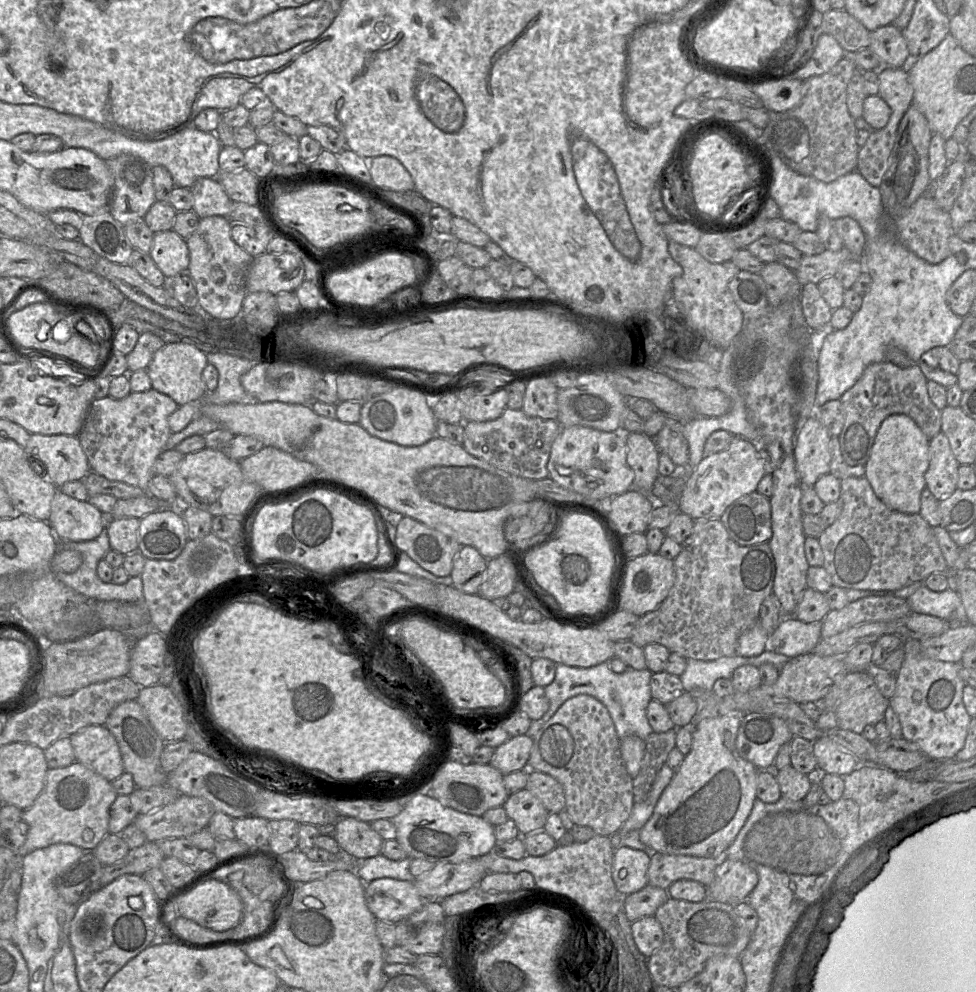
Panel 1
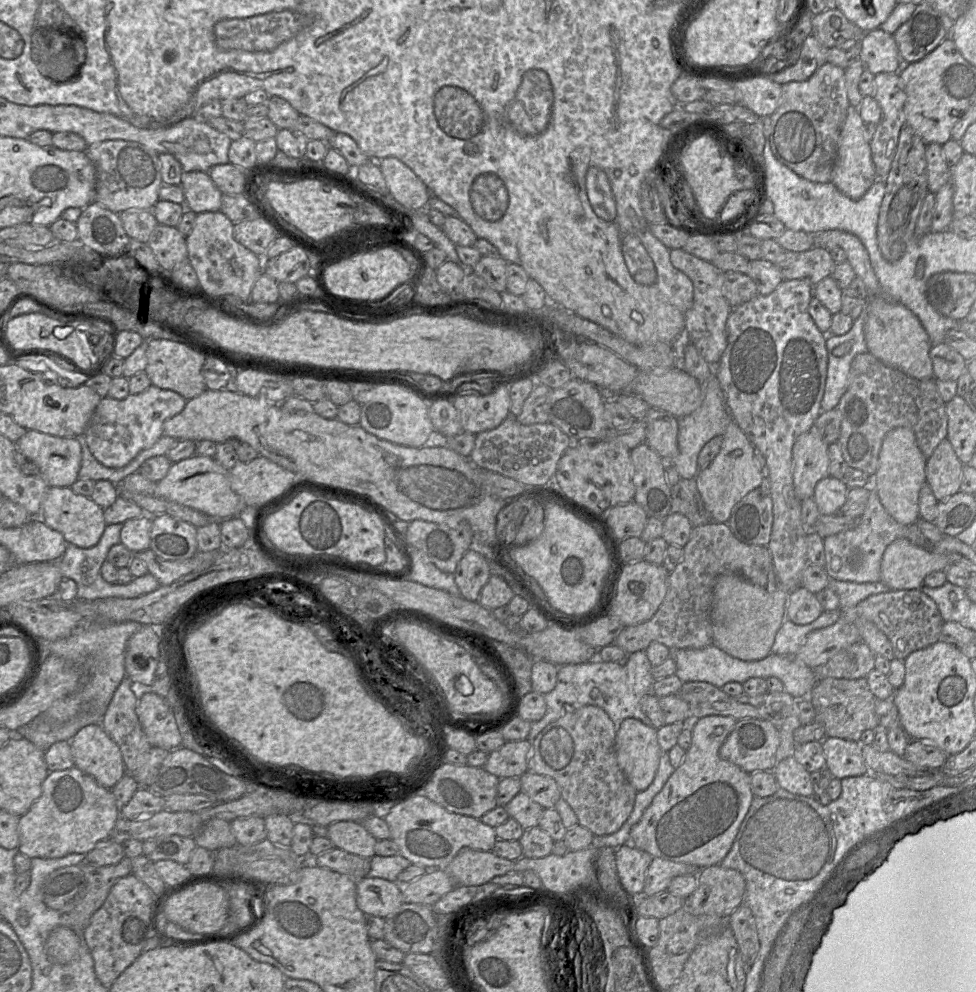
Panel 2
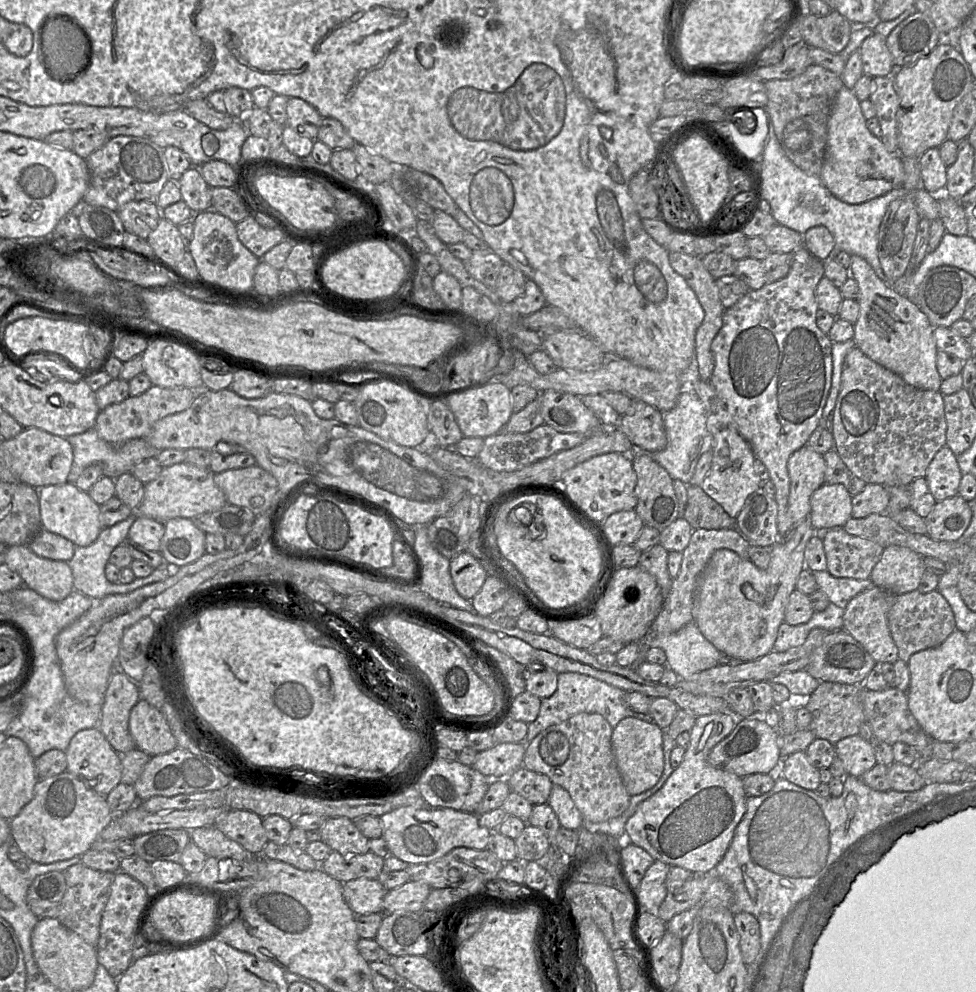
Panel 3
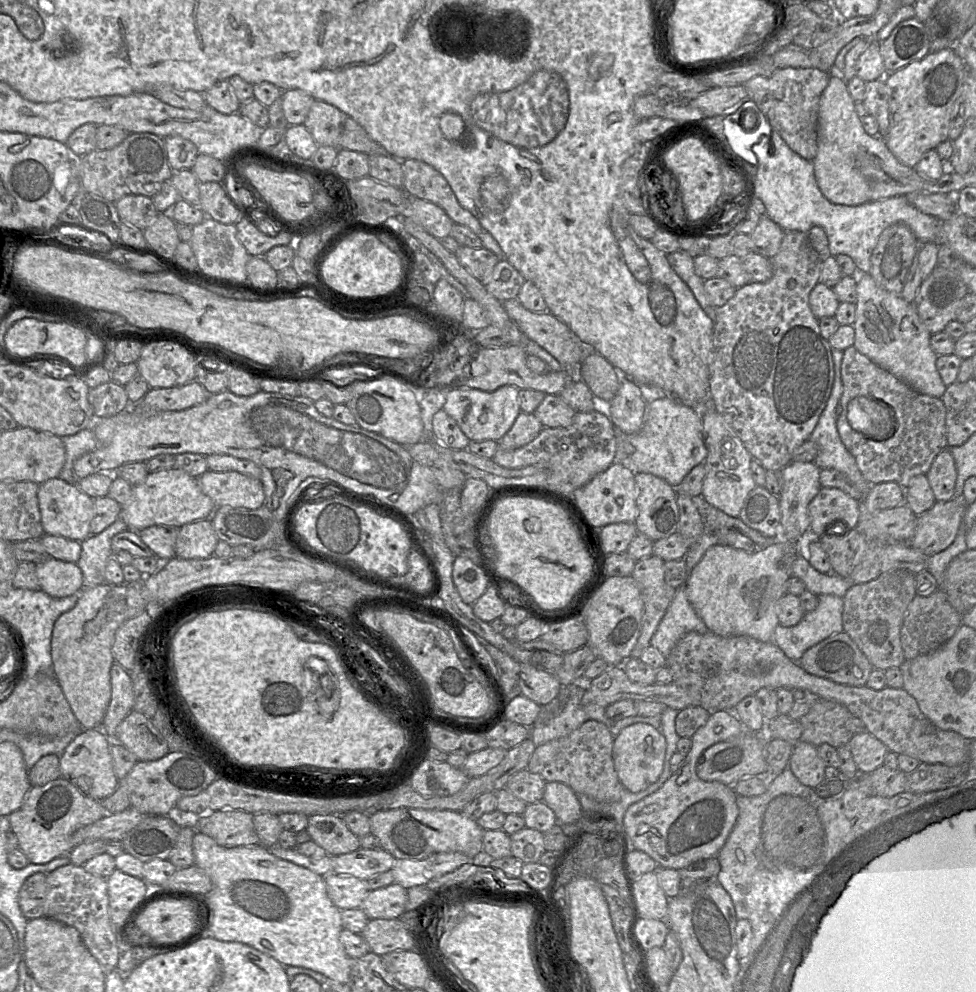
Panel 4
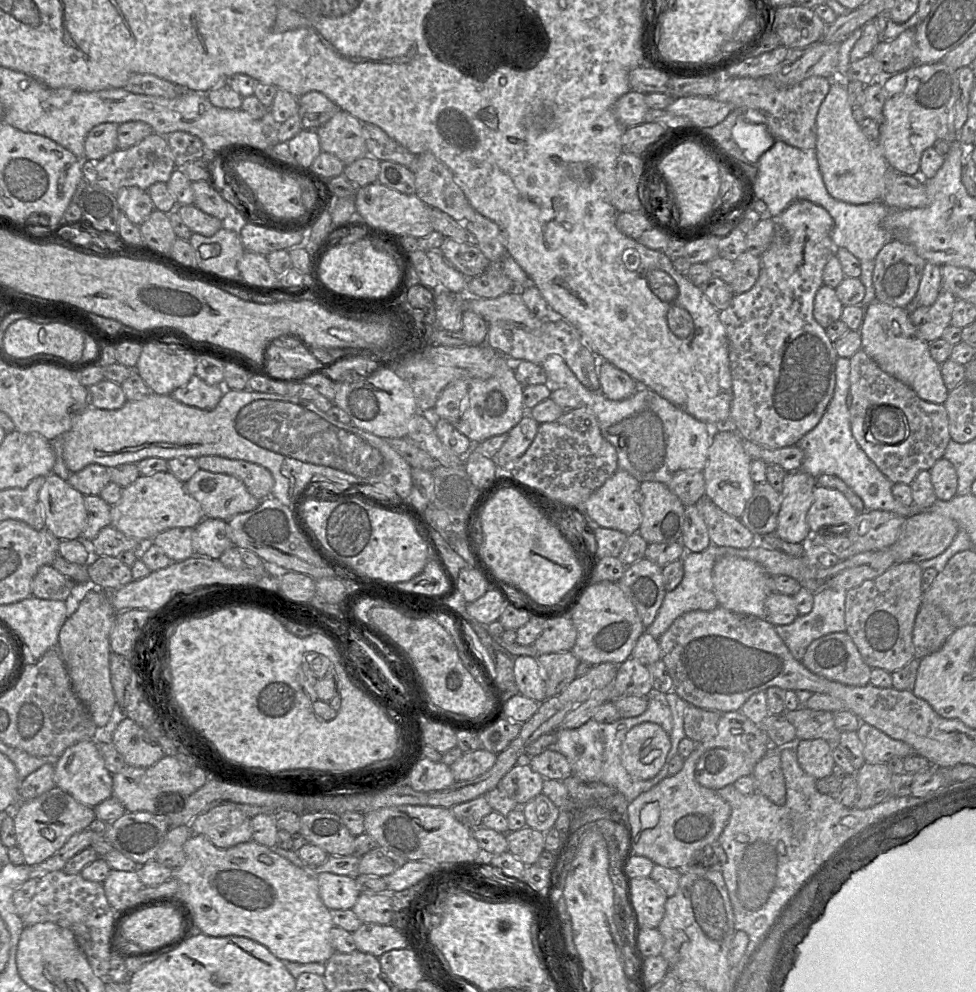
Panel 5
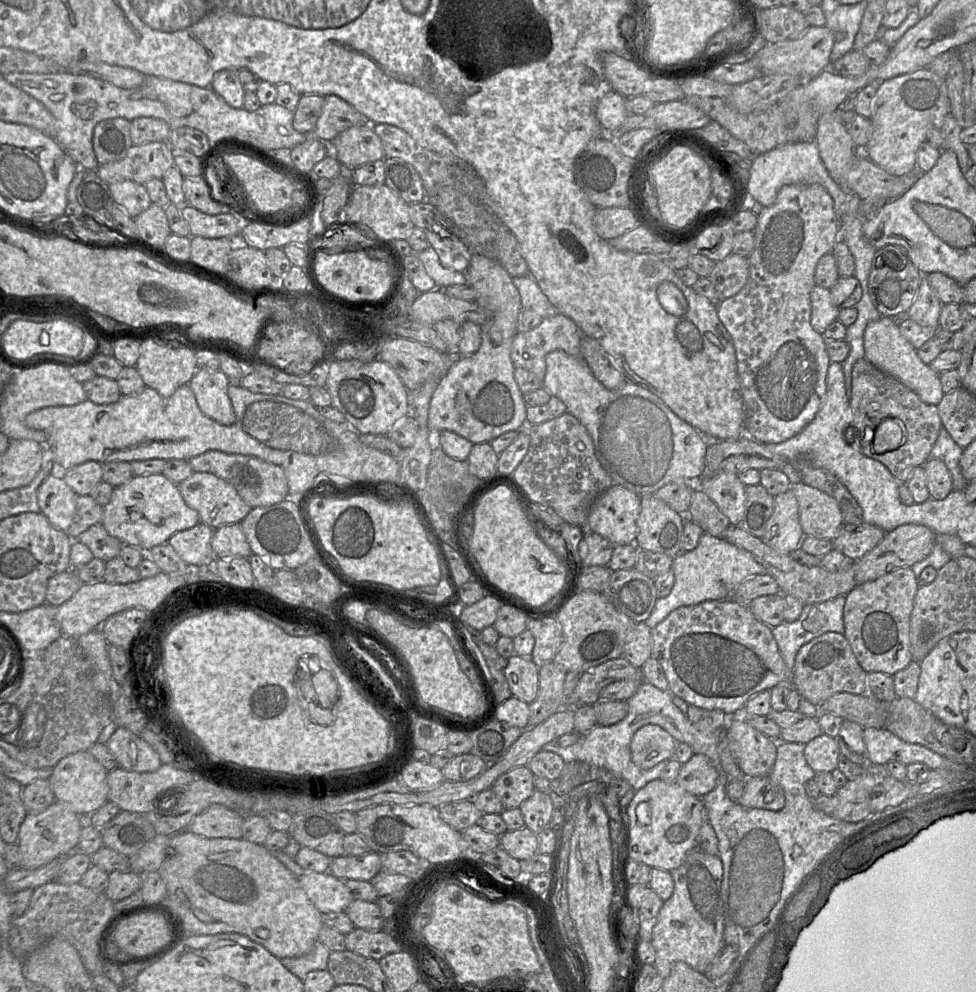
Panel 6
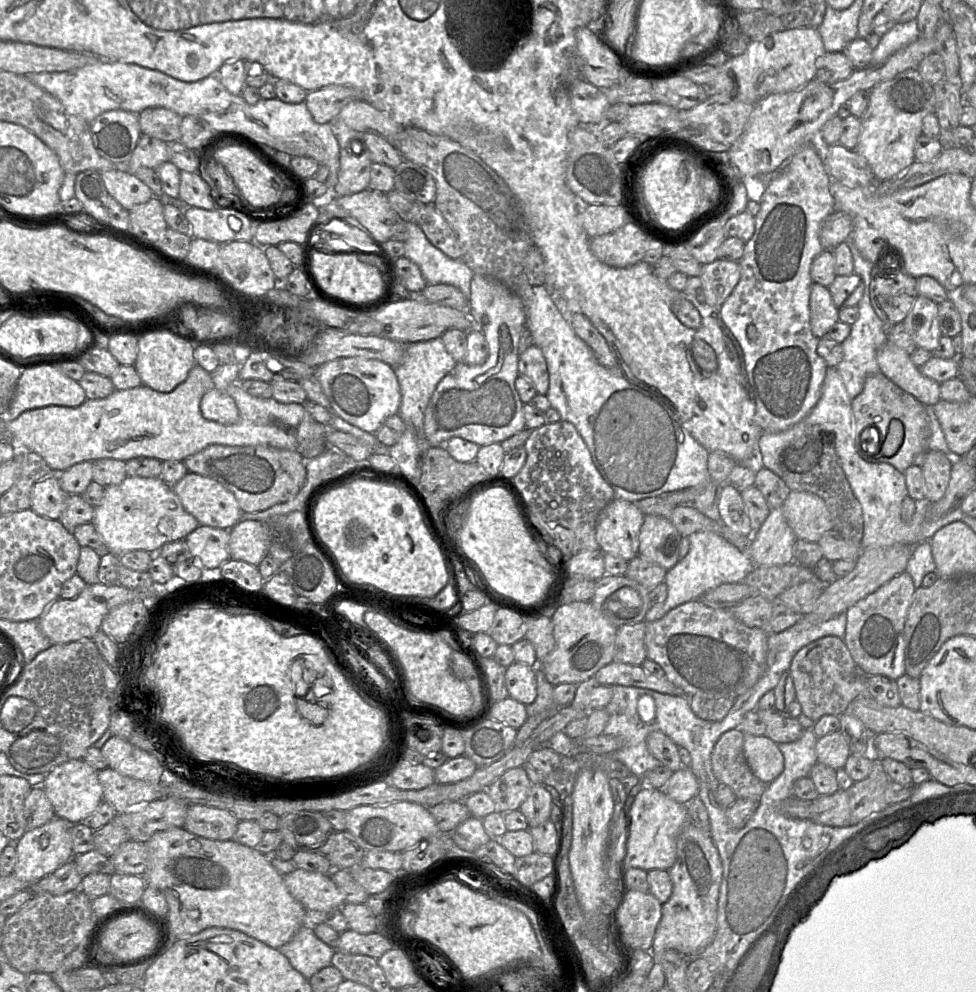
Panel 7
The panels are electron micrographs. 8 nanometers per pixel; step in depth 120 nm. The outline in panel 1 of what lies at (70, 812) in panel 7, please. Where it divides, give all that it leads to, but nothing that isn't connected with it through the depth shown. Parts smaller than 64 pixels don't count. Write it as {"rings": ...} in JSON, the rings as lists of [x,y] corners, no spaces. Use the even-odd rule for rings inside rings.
{"rings":[[[89,725],[70,736],[75,759],[112,782],[125,770],[115,737],[104,725]]]}

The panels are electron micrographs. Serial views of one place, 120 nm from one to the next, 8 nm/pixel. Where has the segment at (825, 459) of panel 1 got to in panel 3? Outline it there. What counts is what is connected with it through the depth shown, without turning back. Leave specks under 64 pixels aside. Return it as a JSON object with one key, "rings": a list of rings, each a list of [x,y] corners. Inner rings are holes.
{"rings":[[[807,445],[791,454],[787,462],[790,478],[789,515],[794,525],[811,512],[811,496],[825,483],[826,464],[822,454]]]}

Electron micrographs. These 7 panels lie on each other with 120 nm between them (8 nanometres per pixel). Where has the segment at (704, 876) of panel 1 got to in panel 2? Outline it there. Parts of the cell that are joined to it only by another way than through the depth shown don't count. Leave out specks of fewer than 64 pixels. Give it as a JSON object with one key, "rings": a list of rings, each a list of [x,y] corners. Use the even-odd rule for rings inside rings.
{"rings":[[[653,857],[647,869],[642,895],[654,895],[667,891],[673,878],[681,875],[698,875],[700,869],[692,864]]]}

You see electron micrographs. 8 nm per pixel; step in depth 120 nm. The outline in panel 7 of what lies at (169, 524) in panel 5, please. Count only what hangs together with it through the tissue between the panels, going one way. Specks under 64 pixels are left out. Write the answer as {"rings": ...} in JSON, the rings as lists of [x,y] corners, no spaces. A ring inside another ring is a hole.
{"rings":[[[127,476],[120,484],[106,486],[104,496],[94,508],[92,520],[108,551],[116,556],[132,550],[157,553],[169,542],[183,540],[200,523],[185,511],[171,485],[160,477]]]}

